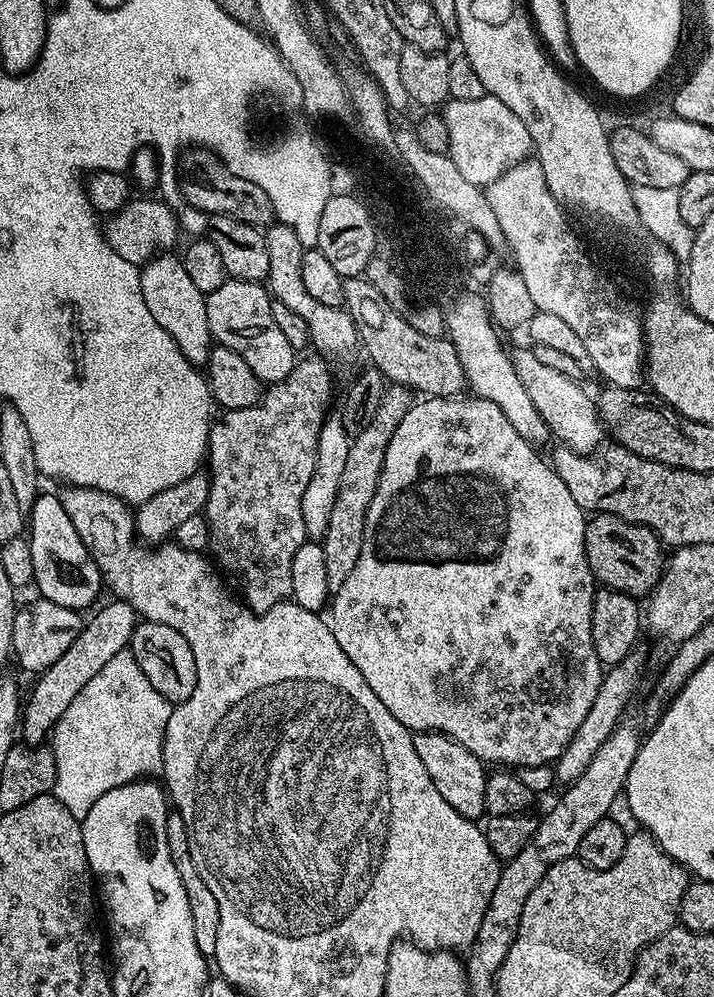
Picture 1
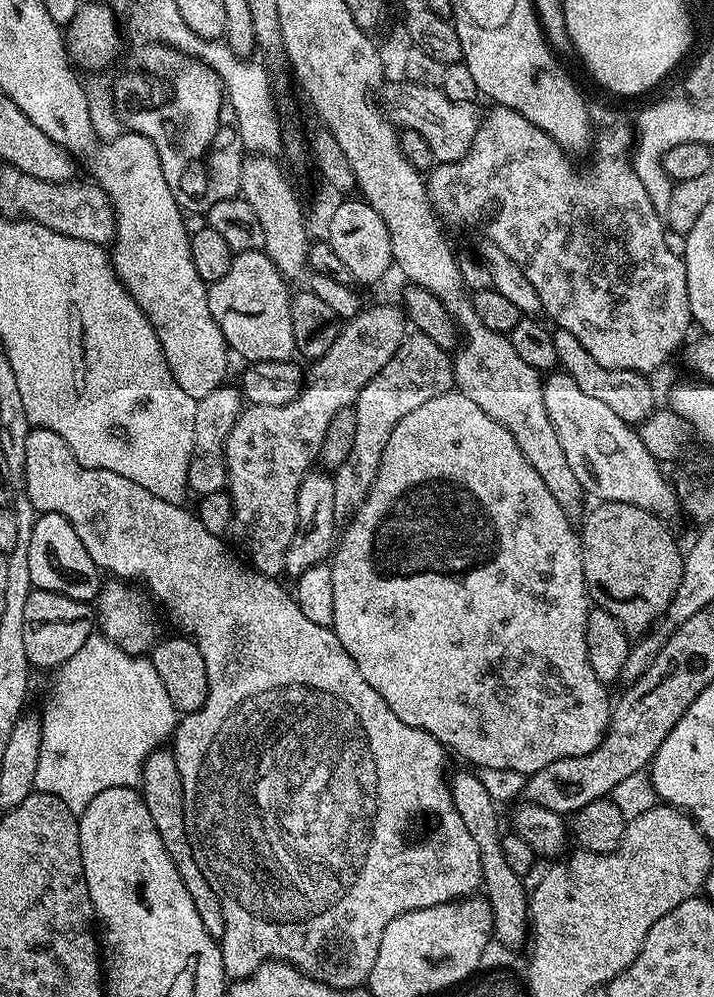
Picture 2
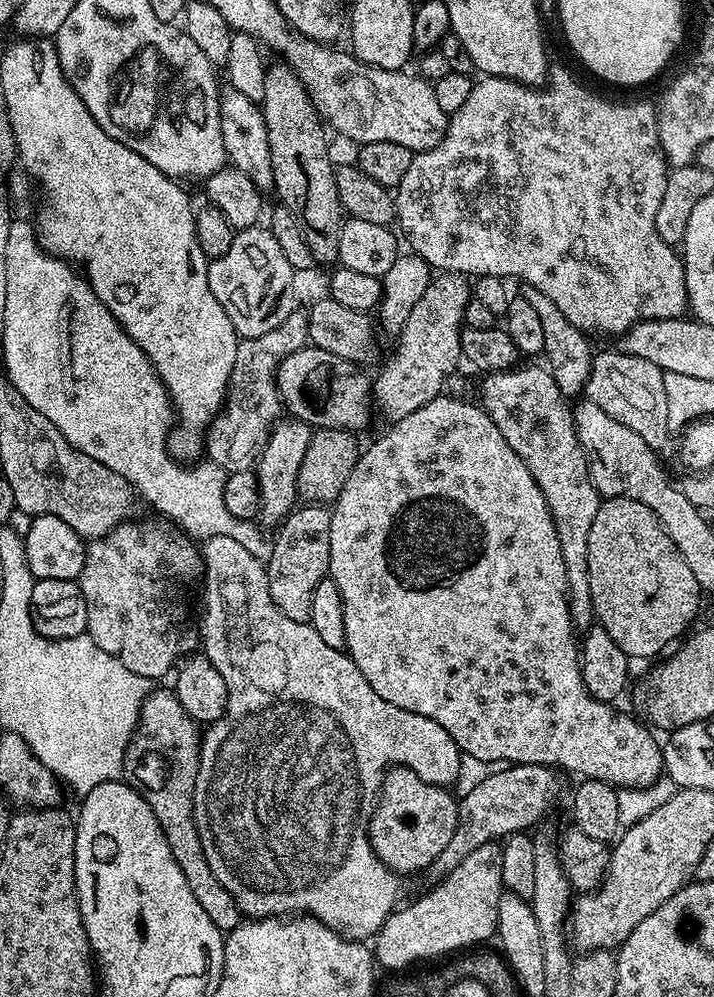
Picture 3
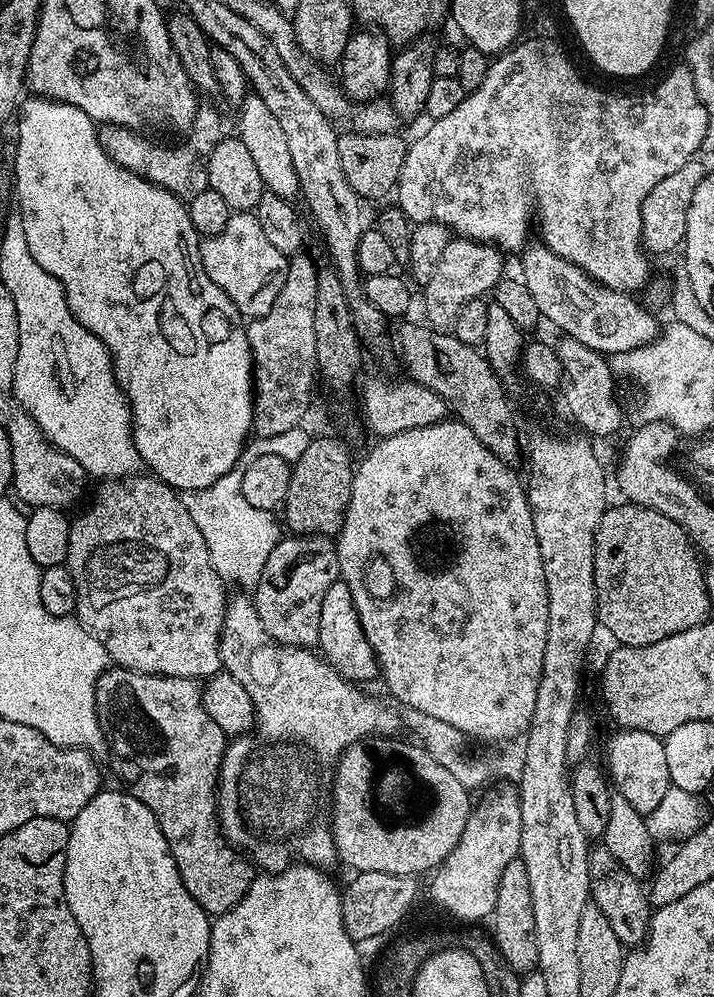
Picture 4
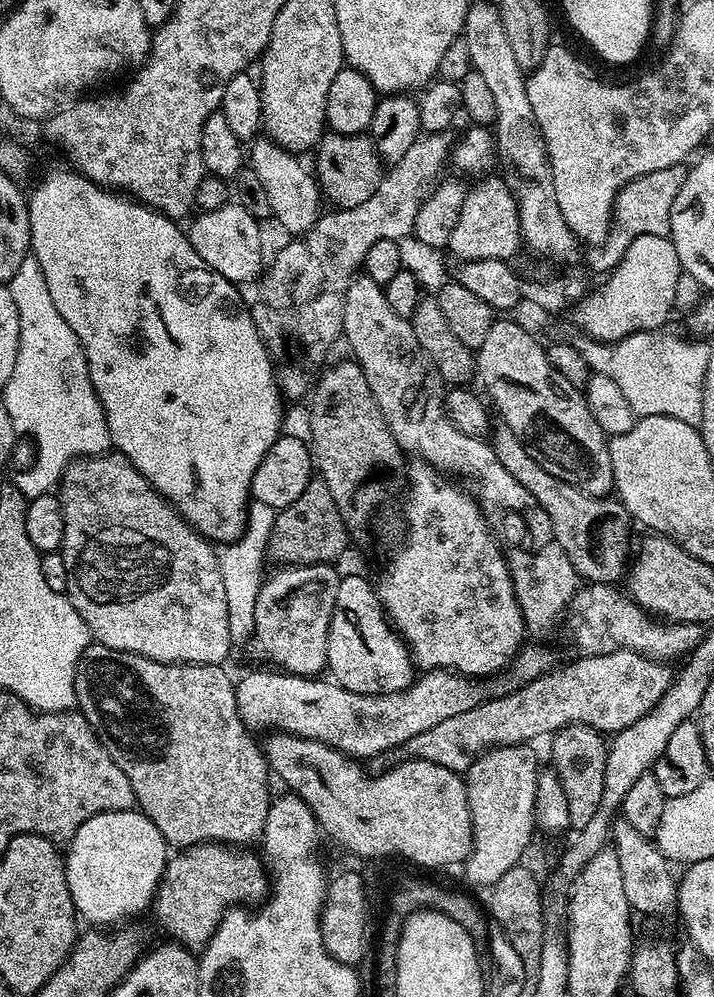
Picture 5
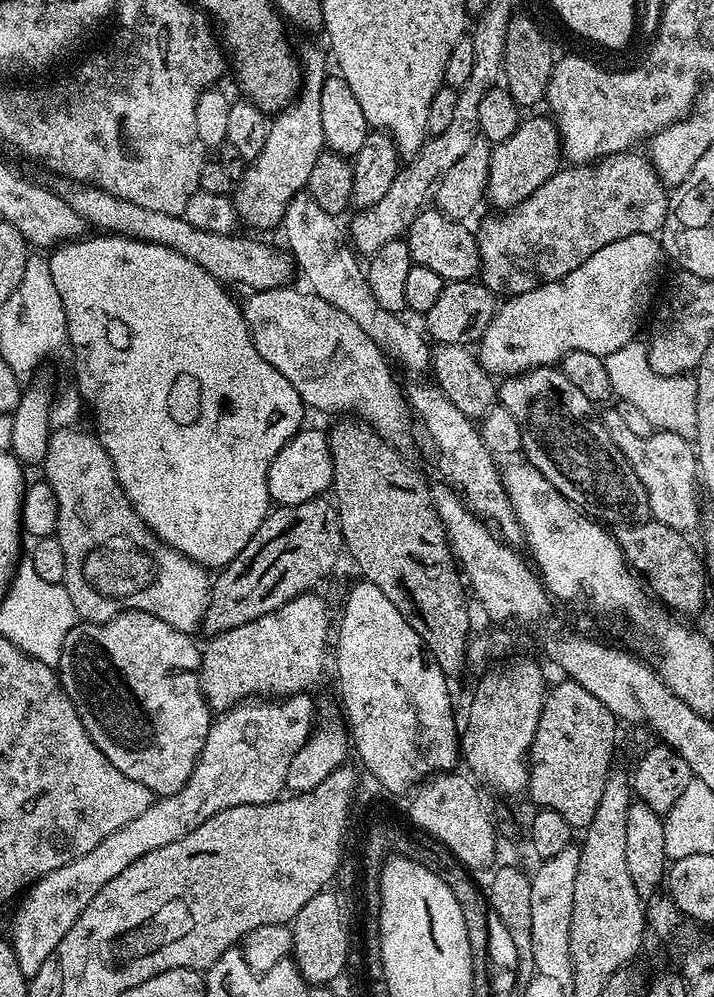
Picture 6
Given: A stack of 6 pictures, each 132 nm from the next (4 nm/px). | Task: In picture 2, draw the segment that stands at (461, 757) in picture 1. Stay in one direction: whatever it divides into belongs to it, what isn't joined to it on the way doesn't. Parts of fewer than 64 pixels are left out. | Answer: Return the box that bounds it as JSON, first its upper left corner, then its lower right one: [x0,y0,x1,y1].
[448,772,530,950]

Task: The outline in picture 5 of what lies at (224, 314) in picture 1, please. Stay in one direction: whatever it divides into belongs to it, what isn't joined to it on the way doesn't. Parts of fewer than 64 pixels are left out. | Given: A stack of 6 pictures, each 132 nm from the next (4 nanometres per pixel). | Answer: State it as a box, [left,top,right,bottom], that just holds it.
[186,202,266,286]

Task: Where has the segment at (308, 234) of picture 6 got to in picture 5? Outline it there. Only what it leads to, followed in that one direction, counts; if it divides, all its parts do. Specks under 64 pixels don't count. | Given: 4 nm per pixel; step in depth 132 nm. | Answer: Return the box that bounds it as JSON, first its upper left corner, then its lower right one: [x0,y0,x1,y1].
[250,138,322,234]

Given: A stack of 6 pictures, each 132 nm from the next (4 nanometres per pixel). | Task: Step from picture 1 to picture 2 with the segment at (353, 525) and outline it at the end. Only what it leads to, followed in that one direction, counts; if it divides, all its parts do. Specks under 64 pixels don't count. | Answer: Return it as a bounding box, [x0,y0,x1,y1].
[334,331,453,522]

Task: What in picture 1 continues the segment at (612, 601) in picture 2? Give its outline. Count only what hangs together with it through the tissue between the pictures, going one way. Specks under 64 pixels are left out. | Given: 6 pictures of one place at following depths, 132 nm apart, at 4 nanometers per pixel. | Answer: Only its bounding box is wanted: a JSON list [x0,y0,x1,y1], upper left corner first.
[586,514,666,598]

